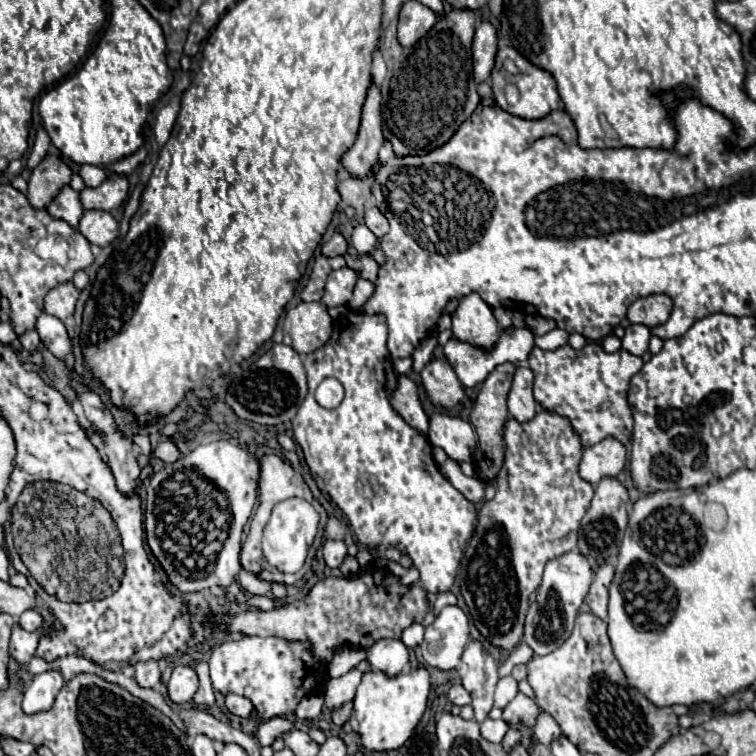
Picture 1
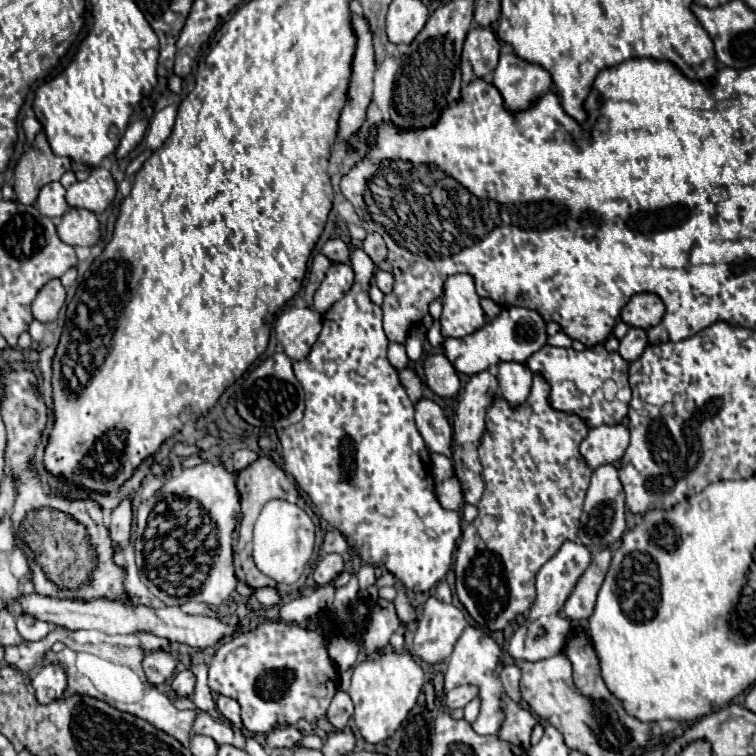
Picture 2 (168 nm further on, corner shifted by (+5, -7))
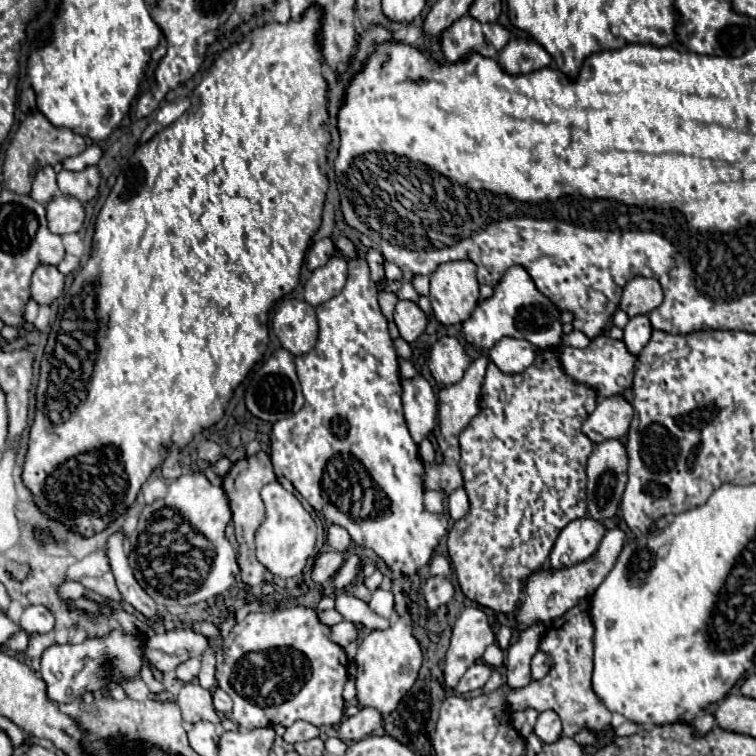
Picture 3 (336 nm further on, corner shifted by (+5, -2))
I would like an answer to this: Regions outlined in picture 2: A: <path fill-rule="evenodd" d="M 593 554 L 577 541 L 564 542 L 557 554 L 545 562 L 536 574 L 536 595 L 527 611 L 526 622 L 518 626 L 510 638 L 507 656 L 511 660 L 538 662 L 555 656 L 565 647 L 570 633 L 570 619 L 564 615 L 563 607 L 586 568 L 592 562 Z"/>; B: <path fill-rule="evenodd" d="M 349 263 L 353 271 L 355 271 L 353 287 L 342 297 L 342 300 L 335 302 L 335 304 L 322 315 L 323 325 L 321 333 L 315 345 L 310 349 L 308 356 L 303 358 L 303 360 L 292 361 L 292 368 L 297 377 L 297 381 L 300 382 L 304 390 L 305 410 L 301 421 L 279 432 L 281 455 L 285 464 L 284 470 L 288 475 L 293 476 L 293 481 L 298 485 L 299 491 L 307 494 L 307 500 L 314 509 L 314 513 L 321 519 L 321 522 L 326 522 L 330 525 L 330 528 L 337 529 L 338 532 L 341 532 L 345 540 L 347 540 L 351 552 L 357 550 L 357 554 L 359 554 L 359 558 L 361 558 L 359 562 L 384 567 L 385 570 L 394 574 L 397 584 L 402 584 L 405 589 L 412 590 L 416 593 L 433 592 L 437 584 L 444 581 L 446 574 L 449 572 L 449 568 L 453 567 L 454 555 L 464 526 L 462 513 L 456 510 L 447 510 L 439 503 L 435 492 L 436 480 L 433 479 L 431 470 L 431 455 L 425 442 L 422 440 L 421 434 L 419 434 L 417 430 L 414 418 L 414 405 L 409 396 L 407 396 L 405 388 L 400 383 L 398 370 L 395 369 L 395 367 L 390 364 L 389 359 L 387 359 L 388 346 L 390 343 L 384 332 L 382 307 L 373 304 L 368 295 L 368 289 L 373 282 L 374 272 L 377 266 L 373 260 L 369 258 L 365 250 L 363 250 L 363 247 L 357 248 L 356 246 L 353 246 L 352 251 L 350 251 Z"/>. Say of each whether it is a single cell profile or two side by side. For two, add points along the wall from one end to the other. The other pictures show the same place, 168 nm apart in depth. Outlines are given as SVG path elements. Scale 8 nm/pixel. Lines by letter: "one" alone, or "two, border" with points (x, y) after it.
A: one
B: one

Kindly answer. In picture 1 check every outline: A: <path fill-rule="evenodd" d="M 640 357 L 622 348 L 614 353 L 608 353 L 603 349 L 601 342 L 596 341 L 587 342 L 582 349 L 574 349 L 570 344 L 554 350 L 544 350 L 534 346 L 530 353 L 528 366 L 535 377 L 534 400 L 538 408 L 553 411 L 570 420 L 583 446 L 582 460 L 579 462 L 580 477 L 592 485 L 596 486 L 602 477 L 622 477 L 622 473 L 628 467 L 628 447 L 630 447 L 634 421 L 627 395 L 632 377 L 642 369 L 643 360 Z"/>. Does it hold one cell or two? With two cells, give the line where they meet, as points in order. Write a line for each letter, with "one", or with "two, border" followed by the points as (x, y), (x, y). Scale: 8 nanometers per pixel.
A: two, border (627, 447), (617, 437), (609, 435), (583, 448)

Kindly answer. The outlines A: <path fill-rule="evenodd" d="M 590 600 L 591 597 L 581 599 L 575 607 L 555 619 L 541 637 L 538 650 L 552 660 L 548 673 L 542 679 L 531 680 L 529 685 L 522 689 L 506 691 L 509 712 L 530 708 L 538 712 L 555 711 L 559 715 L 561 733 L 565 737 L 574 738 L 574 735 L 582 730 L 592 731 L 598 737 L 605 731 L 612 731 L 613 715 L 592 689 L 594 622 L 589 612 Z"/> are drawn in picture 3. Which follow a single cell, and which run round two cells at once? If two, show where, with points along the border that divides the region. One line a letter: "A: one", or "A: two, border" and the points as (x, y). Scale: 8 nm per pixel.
A: one

